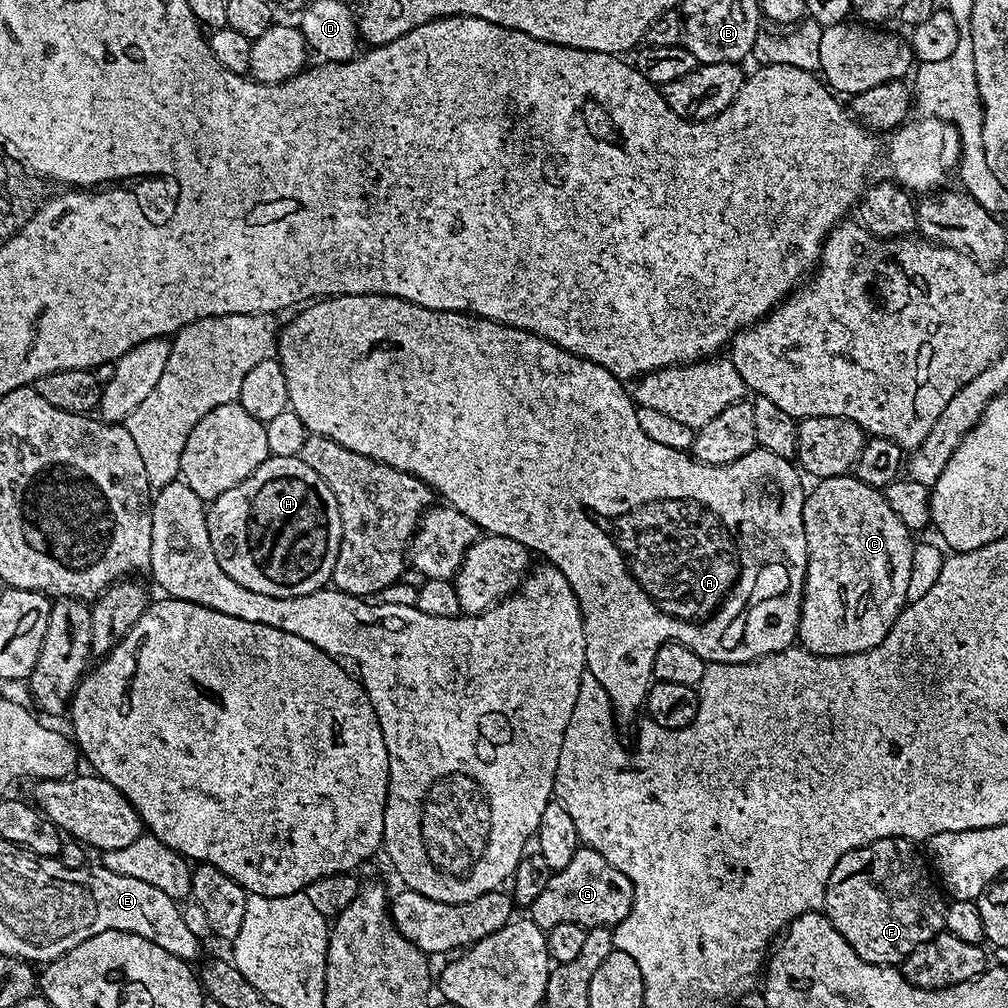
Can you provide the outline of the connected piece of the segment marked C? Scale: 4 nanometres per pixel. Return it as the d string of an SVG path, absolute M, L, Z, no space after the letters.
M855 478L821 480L815 486L817 488L813 492L811 489L805 495L802 510L802 522L806 530L806 546L808 547L808 578L804 583L804 605L800 611L798 640L807 652L813 652L815 656L853 656L859 652L869 652L871 648L883 642L886 634L890 634L894 622L900 616L900 611L908 604L906 586L910 586L910 562L914 536L906 526L902 526L902 518L898 518L898 514L890 510L890 502L886 502L881 489L866 486L866 482Z

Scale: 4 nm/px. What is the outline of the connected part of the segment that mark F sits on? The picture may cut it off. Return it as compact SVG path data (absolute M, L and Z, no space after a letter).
M882 838L842 854L842 858L838 858L838 866L834 866L834 874L830 874L822 911L834 930L838 930L838 934L850 942L854 954L858 954L858 958L868 964L899 966L907 956L914 954L914 950L918 950L918 946L930 942L939 932L945 931L945 893L938 887L933 873L926 870L921 849L916 848L919 847L911 840Z

